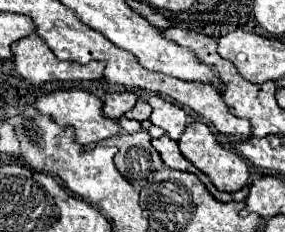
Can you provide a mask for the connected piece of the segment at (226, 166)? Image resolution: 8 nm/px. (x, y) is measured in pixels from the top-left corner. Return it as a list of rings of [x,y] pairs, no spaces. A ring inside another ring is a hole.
[[[192,122],[186,126],[182,138],[178,140],[180,144],[180,152],[198,168],[202,170],[204,174],[210,176],[210,180],[214,182],[214,186],[222,192],[236,192],[236,190],[242,190],[248,182],[248,166],[244,162],[242,156],[238,156],[234,150],[226,148],[224,144],[220,144],[216,140],[216,134],[204,124],[204,122]]]

